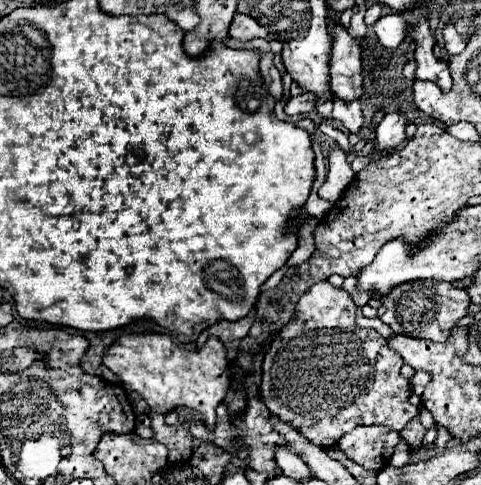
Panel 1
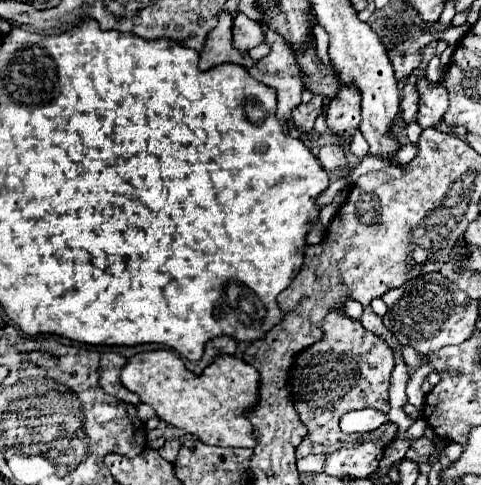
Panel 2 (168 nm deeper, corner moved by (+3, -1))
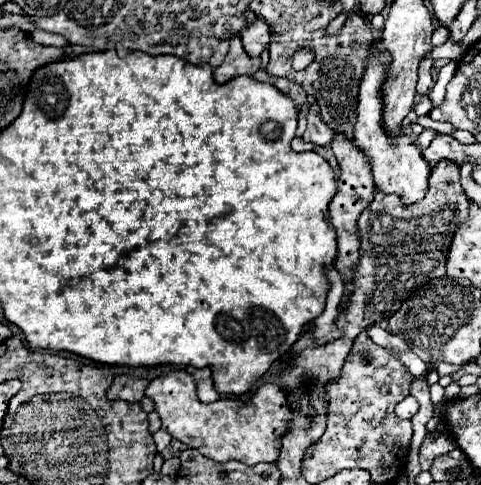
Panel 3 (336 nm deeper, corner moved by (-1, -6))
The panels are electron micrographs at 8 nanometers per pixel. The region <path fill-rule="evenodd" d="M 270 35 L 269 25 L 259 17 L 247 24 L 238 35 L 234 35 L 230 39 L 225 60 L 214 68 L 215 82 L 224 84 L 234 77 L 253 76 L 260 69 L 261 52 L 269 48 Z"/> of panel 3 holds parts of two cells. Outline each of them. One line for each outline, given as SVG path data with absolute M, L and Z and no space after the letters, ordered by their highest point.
M257 17L253 23L247 26L238 34L241 38L245 52L250 57L260 57L261 52L268 50L270 44L270 27L263 19Z
M234 35L230 39L229 50L225 60L219 67L214 68L213 79L216 83L224 84L234 77L253 76L260 69L261 58L250 57L245 52L241 38Z

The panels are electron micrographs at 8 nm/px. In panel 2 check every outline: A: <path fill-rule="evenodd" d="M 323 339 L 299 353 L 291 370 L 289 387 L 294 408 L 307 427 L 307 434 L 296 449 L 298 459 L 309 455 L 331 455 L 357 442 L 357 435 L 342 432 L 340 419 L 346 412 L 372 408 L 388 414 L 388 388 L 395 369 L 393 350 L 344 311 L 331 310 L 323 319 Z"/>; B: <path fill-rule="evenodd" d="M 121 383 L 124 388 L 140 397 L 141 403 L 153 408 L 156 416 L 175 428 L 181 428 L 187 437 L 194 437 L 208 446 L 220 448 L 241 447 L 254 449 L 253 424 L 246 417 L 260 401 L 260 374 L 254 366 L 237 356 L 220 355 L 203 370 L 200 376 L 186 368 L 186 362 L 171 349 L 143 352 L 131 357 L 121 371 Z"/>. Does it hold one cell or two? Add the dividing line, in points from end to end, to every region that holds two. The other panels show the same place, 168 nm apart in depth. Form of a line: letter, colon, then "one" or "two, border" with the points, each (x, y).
A: one
B: one

